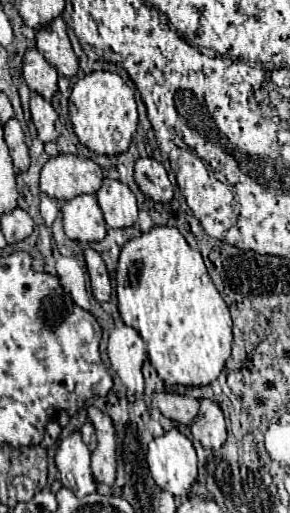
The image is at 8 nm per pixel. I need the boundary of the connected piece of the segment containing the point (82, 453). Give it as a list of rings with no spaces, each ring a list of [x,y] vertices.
[[[75,431],[61,441],[55,463],[61,473],[63,487],[71,489],[77,497],[85,497],[97,491],[97,483],[91,473],[91,453],[81,441],[81,433]]]

